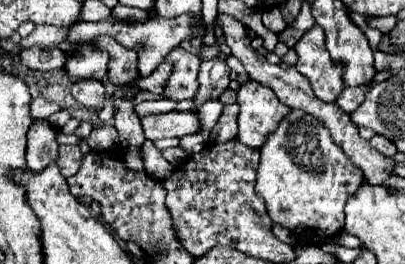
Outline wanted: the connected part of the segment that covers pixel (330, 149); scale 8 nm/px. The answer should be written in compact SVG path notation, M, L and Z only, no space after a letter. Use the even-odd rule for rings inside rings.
M290 110L278 124L274 134L266 138L260 150L260 166L256 170L256 194L264 200L274 224L282 224L296 238L308 244L324 244L344 228L346 200L364 180L362 170L352 164L340 146L330 138L322 122Z

